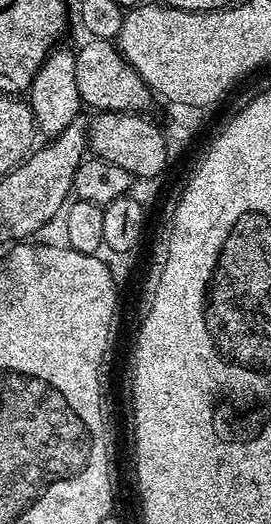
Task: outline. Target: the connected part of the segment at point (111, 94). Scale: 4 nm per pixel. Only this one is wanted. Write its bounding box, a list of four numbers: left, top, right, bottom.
[75,38,152,113]

